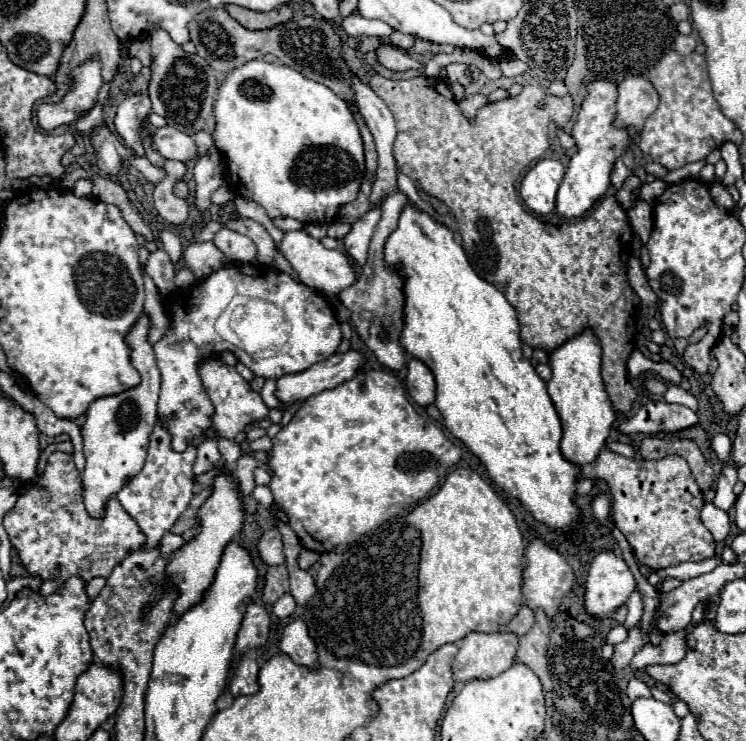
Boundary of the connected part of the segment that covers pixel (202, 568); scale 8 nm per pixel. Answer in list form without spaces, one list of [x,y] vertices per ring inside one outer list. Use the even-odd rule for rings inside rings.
[[[218,476],[212,488],[214,488],[214,494],[206,500],[206,504],[198,512],[202,532],[196,538],[192,538],[184,548],[180,548],[172,556],[172,560],[170,560],[168,568],[166,568],[168,576],[170,576],[170,582],[174,584],[174,588],[180,594],[176,604],[174,604],[174,612],[176,614],[182,614],[184,610],[194,606],[202,598],[204,590],[214,580],[214,572],[216,572],[216,568],[220,564],[222,550],[242,530],[242,524],[244,524],[244,514],[240,510],[242,502],[240,502],[240,496],[238,496],[238,490],[234,486],[232,476]]]

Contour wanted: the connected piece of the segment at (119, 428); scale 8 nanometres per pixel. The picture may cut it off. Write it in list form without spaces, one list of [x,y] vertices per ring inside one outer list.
[[[142,316],[126,338],[132,348],[132,364],[140,372],[142,382],[122,394],[94,400],[86,412],[86,422],[82,426],[86,458],[86,466],[82,472],[84,504],[88,514],[94,518],[102,518],[106,502],[122,490],[122,484],[128,484],[142,470],[142,464],[146,462],[146,448],[150,444],[150,432],[158,422],[156,408],[160,394],[160,370],[156,366],[154,350],[146,342],[148,328],[150,322],[146,316]]]

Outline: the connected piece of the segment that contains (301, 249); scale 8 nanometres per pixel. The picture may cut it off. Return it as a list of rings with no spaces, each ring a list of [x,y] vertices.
[[[286,232],[284,240],[278,246],[282,250],[282,254],[286,256],[286,260],[290,262],[290,266],[294,268],[294,272],[298,274],[298,278],[310,286],[312,290],[316,290],[318,294],[330,298],[330,296],[338,296],[342,290],[350,288],[350,284],[354,284],[356,280],[356,270],[350,258],[346,258],[344,252],[340,250],[326,250],[320,240],[314,240],[310,234],[306,232]]]

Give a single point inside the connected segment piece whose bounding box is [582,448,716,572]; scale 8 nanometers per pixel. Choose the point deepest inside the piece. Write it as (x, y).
(656, 504)

